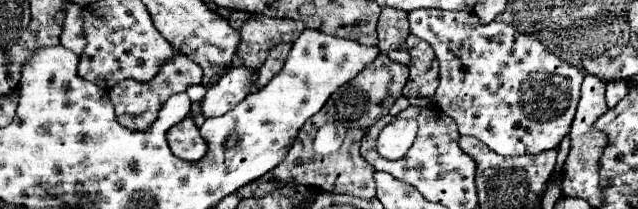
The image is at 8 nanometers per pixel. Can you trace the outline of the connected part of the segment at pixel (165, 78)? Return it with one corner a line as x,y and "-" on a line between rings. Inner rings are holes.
176,49
176,51
174,51
174,57
172,57
170,61
166,61
166,63
158,69
158,73
154,75
152,81
140,83
140,81
136,81
136,79
124,79
124,81
120,81
118,85
114,85
114,87
108,91
108,95
110,95
110,101
112,101
114,109
116,109
116,121
118,121
120,125
124,125
124,127
130,129
130,131
146,131
146,129
154,123
158,109
166,103
166,99
168,99
170,95
182,93
182,91
186,91
188,85
200,83
200,81
202,81
202,67
196,65
196,63
192,63
186,55
182,55
182,53

